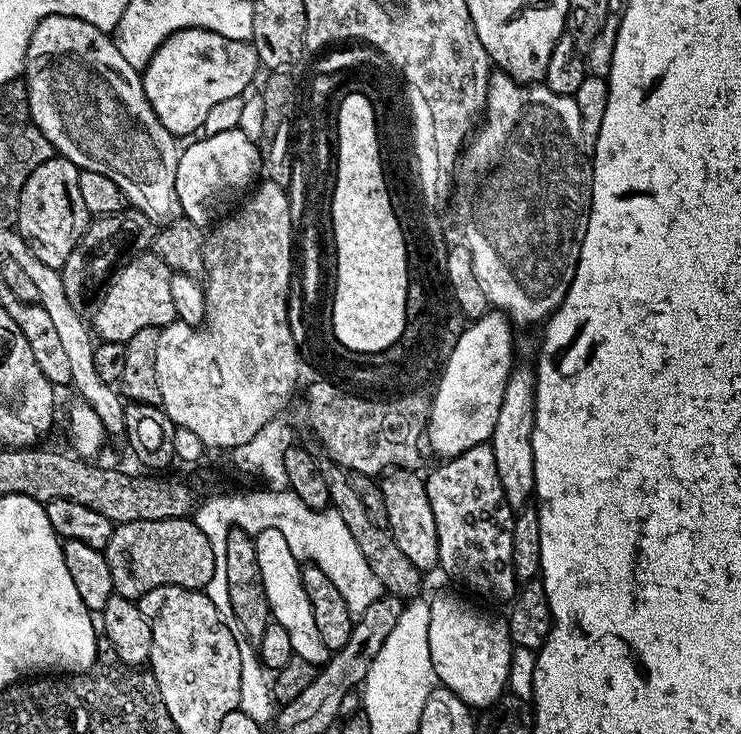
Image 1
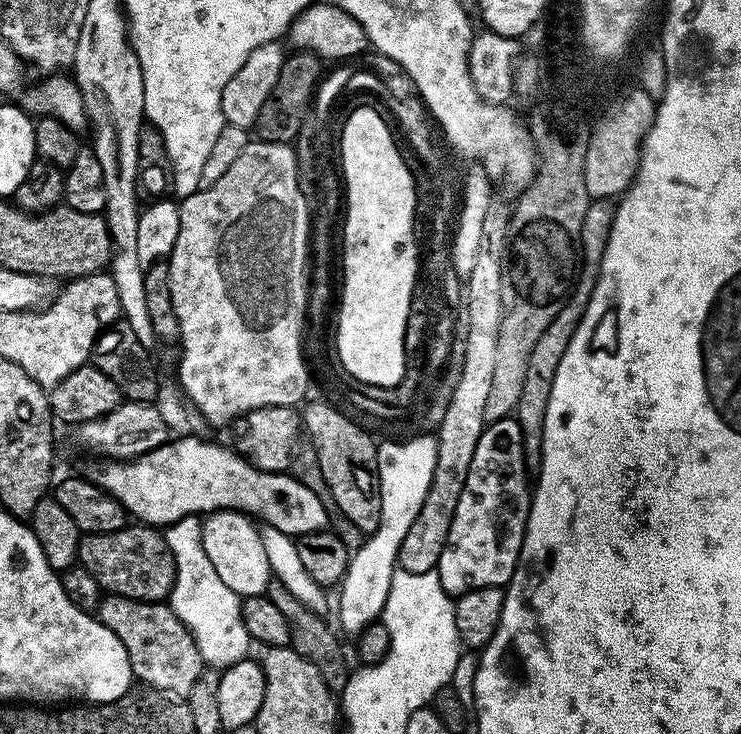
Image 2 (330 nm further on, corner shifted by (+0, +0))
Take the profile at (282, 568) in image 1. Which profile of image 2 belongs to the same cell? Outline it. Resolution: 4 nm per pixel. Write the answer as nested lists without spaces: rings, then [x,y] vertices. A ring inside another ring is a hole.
[[[225,510],[205,515],[200,541],[206,550],[206,558],[210,558],[211,565],[218,572],[218,578],[222,578],[230,590],[242,598],[267,593],[268,583],[274,579],[270,562],[266,562],[266,550],[262,546],[259,527],[245,513]]]

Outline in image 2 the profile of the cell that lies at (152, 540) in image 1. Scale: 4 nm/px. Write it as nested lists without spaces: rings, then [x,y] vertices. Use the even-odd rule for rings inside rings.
[[[143,522],[129,523],[117,532],[81,535],[78,564],[94,574],[94,582],[105,593],[147,604],[167,601],[176,581],[176,560],[164,540],[164,532]]]

